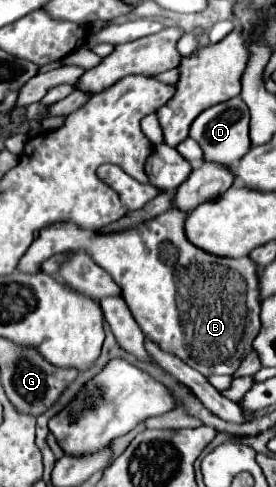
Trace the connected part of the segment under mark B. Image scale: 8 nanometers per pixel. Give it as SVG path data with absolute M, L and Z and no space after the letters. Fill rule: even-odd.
M172 207L170 211L156 215L136 227L104 233L98 229L82 229L76 223L62 221L46 225L38 239L30 245L26 255L20 259L18 269L26 273L36 273L40 261L46 261L54 253L62 253L68 249L76 249L88 253L92 261L102 267L120 287L126 305L130 307L134 319L138 321L140 329L144 331L146 339L156 343L162 351L180 357L192 369L200 371L202 375L234 375L240 367L242 359L252 351L252 341L260 331L260 267L250 257L218 257L212 253L204 253L196 245L192 245L184 231L186 221L184 211ZM174 273L178 273L180 289L176 289Z

